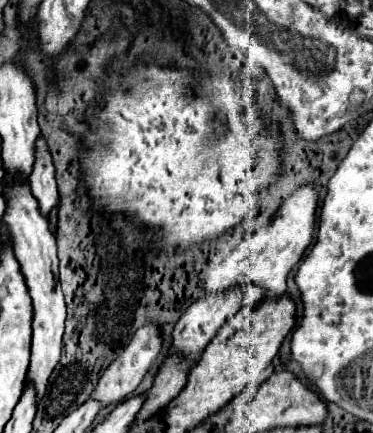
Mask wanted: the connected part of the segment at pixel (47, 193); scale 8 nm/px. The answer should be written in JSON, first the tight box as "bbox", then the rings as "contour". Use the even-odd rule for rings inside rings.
{"bbox":[28,135,60,217],"contour":[[[42,135],[36,139],[36,165],[32,165],[32,177],[28,177],[28,181],[32,187],[32,195],[38,199],[40,213],[48,217],[48,213],[56,207],[60,199],[56,191],[52,157],[48,153],[48,145]]]}

